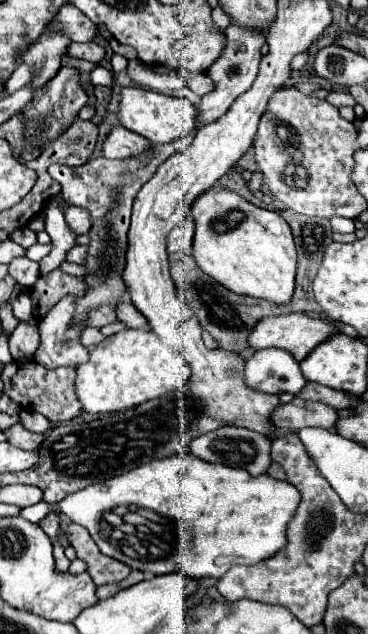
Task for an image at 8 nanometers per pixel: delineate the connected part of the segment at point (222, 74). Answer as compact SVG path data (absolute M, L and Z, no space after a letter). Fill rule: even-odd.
M230 23L226 29L226 37L228 37L228 43L226 43L222 57L208 69L208 77L214 81L216 87L212 93L204 95L200 105L196 107L198 109L198 127L196 129L222 117L228 111L228 107L232 105L232 101L252 85L252 81L256 79L256 73L258 73L258 63L262 57L260 47L266 41L264 33L260 33L260 29L240 29L238 25Z

